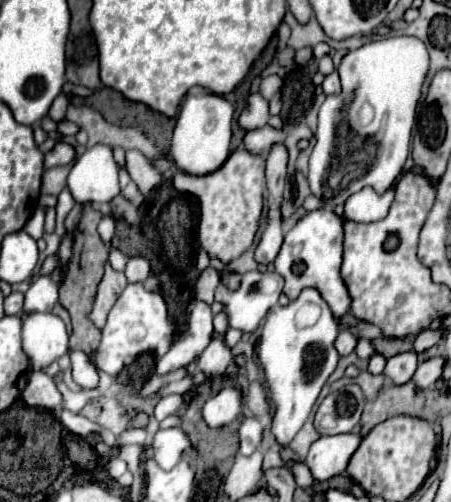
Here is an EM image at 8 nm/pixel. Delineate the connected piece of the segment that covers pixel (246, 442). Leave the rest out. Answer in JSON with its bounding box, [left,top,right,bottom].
[239,416,263,456]

